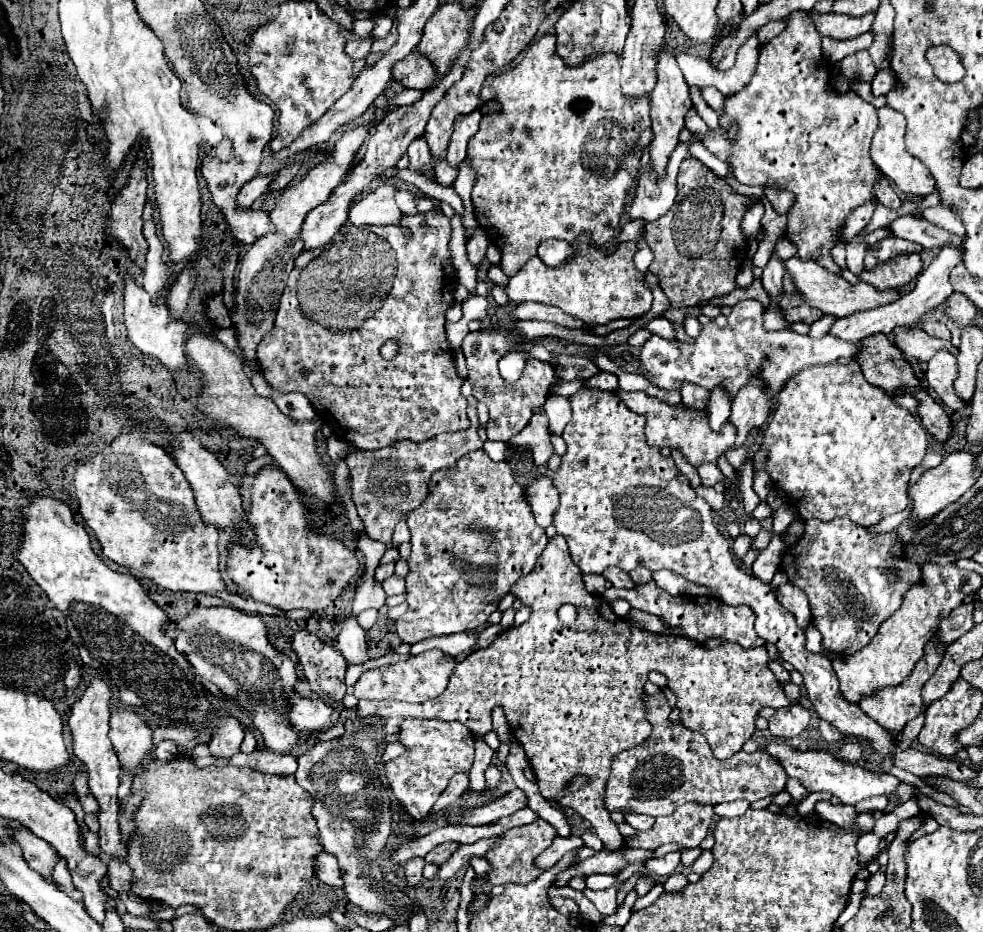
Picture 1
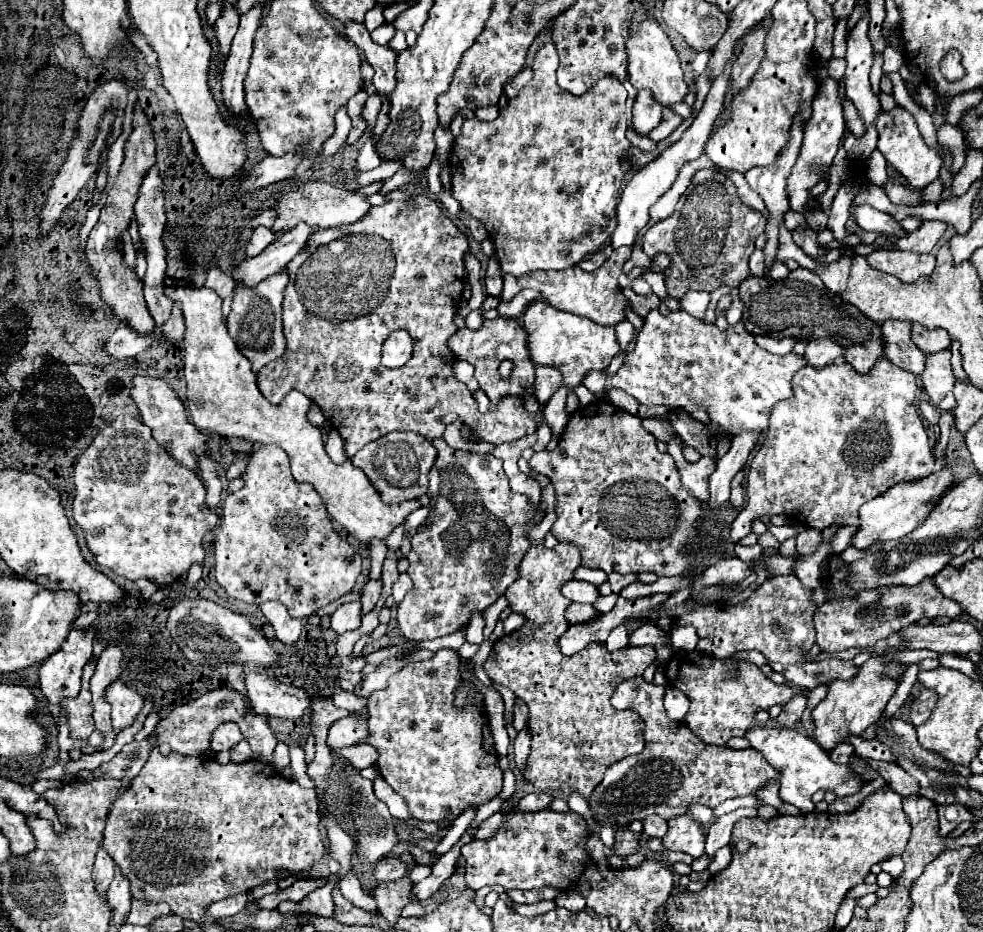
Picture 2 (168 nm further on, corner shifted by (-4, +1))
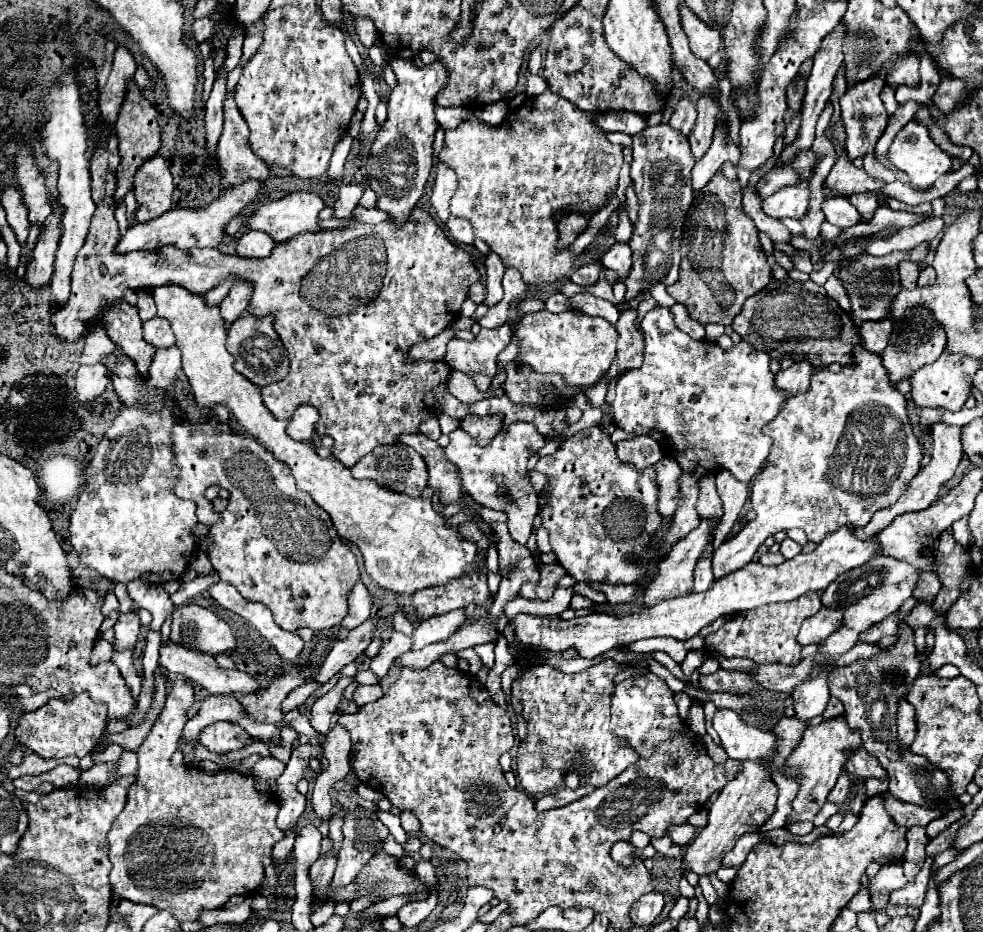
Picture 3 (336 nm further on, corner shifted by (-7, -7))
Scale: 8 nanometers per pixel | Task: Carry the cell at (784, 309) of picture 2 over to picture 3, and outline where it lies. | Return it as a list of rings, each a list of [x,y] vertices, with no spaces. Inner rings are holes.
[[[772,278],[766,290],[750,296],[744,302],[744,308],[734,318],[732,328],[742,340],[756,346],[756,350],[764,350],[772,358],[780,360],[786,354],[798,354],[816,368],[832,362],[842,366],[848,364],[852,360],[852,348],[860,344],[858,324],[854,324],[852,316],[842,312],[826,290],[812,280],[796,282],[792,278]]]

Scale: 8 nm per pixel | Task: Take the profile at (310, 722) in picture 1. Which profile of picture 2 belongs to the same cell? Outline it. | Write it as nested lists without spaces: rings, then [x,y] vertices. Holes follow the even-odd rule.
[[[245,668],[245,686],[253,702],[253,710],[259,716],[277,716],[297,722],[311,706],[311,698],[305,690],[281,684],[269,672]]]

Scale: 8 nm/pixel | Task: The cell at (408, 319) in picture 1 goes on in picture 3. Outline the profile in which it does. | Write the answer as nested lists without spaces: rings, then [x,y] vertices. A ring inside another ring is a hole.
[[[82,60],[76,66],[76,74],[82,94],[80,100],[88,106],[84,112],[84,126],[96,142],[90,158],[92,200],[96,204],[96,212],[92,216],[88,238],[74,262],[70,302],[50,318],[52,334],[58,340],[78,340],[86,332],[88,322],[112,308],[112,304],[116,304],[128,288],[148,290],[174,282],[192,294],[204,296],[226,278],[238,278],[248,280],[254,286],[248,312],[258,318],[258,304],[266,306],[266,314],[274,318],[274,330],[278,332],[290,358],[290,374],[282,382],[262,388],[264,406],[278,420],[290,420],[294,410],[302,404],[314,406],[320,412],[316,434],[320,438],[330,436],[334,440],[332,456],[348,468],[376,446],[394,444],[400,434],[418,434],[418,424],[424,418],[438,416],[438,404],[444,406],[444,414],[458,420],[468,414],[482,417],[502,410],[504,426],[524,420],[536,424],[542,434],[554,430],[554,438],[568,428],[564,410],[512,406],[506,396],[500,398],[498,408],[492,408],[494,397],[462,404],[448,394],[446,380],[450,368],[444,362],[406,360],[406,352],[414,344],[438,336],[452,324],[452,318],[458,318],[460,304],[466,300],[468,288],[480,280],[470,254],[460,246],[454,246],[426,210],[416,208],[404,226],[396,226],[392,220],[386,220],[376,226],[356,224],[348,230],[298,234],[292,242],[276,244],[272,254],[264,260],[228,256],[212,248],[180,250],[176,246],[164,246],[158,254],[116,254],[114,246],[120,238],[118,222],[114,218],[116,168],[120,164],[118,138],[104,126],[104,122],[100,122],[98,86],[92,64]],[[366,234],[380,234],[384,254],[388,254],[388,274],[380,280],[380,294],[376,294],[372,302],[358,304],[352,314],[332,314],[332,318],[328,318],[328,314],[312,310],[312,306],[300,298],[300,282],[304,282],[304,274],[312,274],[312,270],[316,270],[316,262],[320,262],[320,258],[328,258],[336,246],[344,246],[344,242],[364,238]]]

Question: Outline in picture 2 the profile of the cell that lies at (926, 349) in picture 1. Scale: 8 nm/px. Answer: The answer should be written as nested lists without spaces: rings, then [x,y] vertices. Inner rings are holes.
[[[885,320],[881,324],[883,340],[885,340],[885,356],[899,368],[913,372],[919,376],[925,366],[927,354],[921,354],[911,340],[911,322],[901,320]]]

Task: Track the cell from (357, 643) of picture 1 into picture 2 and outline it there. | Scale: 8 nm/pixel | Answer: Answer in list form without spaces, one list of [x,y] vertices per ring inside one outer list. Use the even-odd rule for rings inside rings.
[[[347,602],[331,614],[331,628],[337,634],[357,630],[361,626],[361,602]]]

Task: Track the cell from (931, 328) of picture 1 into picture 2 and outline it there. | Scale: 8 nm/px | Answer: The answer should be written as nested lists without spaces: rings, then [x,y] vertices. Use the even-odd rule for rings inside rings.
[[[913,324],[913,342],[921,350],[925,350],[927,354],[933,354],[933,352],[939,352],[943,348],[949,348],[951,338],[941,328],[933,328],[931,330],[931,328],[925,328],[921,324]]]

